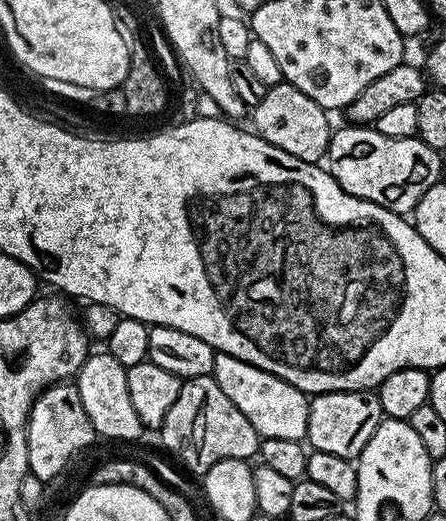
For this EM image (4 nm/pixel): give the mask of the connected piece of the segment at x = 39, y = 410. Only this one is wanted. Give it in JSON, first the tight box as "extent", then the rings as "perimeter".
{"extent":[28,381,97,481],"perimeter":[[[65,381],[53,383],[46,390],[41,391],[40,396],[32,403],[32,412],[28,414],[28,470],[30,474],[45,481],[51,481],[55,475],[64,471],[64,466],[79,453],[83,447],[88,447],[92,439],[97,438],[96,431],[92,428],[90,417],[86,417],[86,409],[82,405],[80,390],[75,382]]]}

